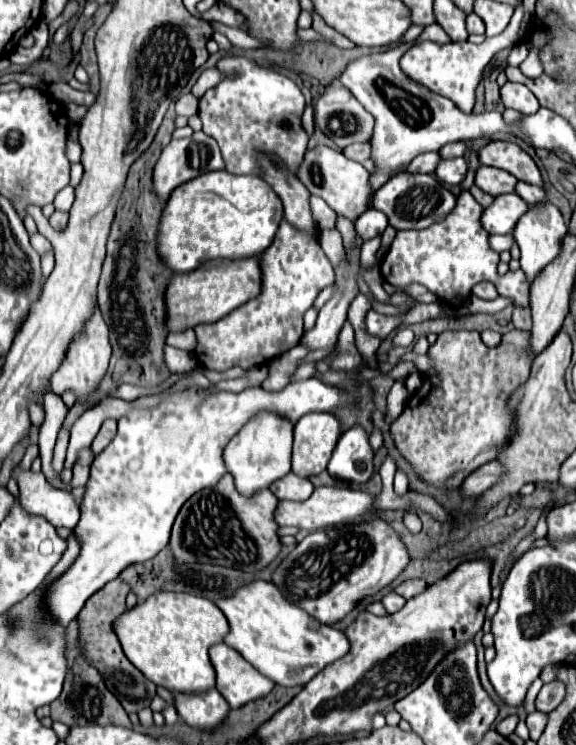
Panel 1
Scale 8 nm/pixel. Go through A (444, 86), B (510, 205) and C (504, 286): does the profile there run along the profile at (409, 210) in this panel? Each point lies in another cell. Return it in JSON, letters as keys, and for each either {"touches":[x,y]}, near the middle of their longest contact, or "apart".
{"A":"apart","B":"apart","C":{"touches":[434,223]}}

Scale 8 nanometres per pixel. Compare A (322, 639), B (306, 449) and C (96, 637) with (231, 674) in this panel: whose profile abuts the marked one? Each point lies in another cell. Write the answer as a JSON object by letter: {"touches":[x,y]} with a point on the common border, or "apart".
{"A":{"touches":[249,662]},"B":"apart","C":"apart"}

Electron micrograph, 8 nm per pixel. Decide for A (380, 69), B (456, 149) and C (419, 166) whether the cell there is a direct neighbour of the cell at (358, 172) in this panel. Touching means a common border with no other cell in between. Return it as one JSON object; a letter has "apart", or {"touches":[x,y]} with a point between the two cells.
{"A":{"touches":[369,182]},"B":"apart","C":"apart"}

